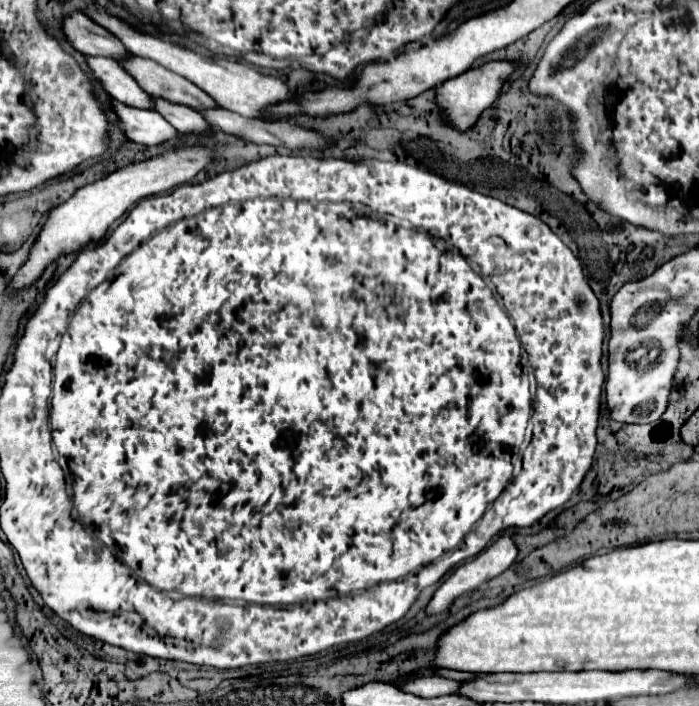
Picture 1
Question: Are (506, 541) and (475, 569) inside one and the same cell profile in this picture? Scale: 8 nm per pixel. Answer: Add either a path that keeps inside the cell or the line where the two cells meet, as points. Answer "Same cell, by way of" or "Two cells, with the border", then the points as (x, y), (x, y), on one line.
Same cell, by way of (495, 563)

